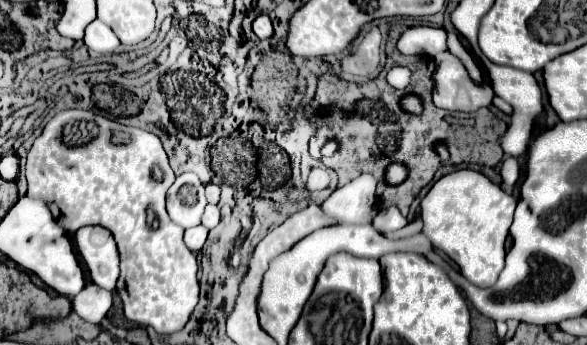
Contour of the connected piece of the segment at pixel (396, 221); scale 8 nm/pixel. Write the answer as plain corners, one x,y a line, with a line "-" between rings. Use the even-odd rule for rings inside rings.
390,206
390,209
384,209
380,211
374,221
372,221
372,227
380,233
388,233
393,228
402,228
408,224
406,217
400,215
400,211
396,206

